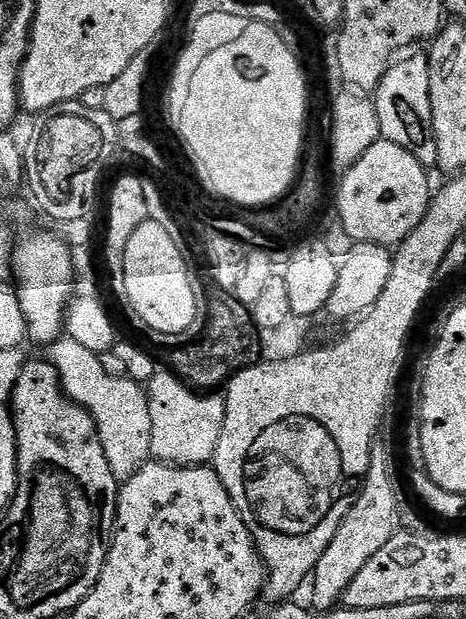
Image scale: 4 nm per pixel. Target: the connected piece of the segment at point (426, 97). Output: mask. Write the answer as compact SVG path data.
M421 52L407 58L406 61L400 61L390 65L371 97L379 115L381 137L415 155L419 164L433 167L437 163L437 148L433 130L429 58Z

